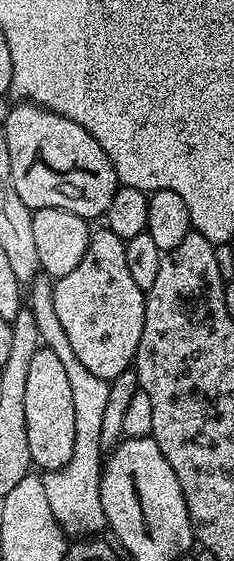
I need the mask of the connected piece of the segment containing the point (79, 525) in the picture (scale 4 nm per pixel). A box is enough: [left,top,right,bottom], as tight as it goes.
[28,277,111,537]

